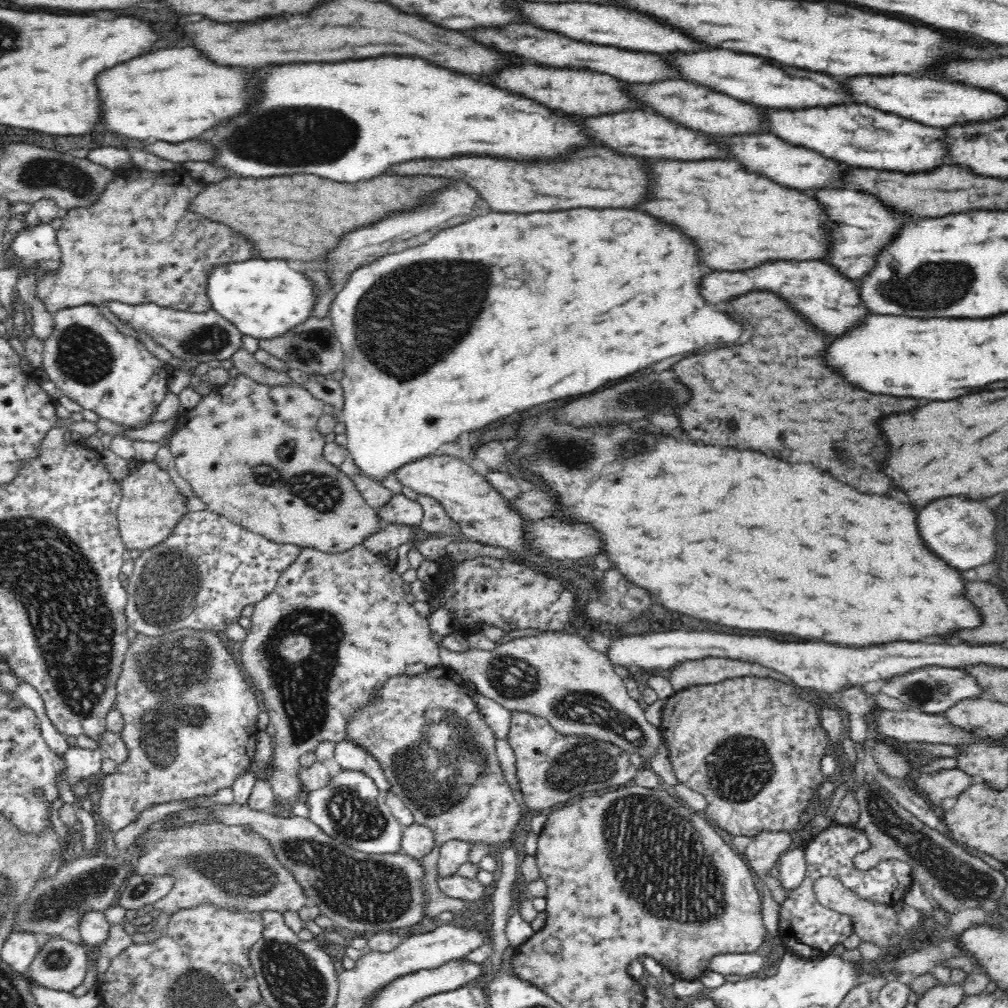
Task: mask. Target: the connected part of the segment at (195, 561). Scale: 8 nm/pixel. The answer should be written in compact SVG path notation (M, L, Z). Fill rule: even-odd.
M208 509L180 514L162 542L141 551L139 559L134 560L133 573L128 581L123 581L127 592L127 629L134 630L138 637L148 638L188 629L217 638L218 634L228 634L238 624L244 607L261 602L273 590L280 572L296 560L302 549L296 543L272 542Z

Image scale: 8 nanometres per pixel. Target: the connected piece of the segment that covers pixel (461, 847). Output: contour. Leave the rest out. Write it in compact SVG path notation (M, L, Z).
M448 841L439 845L435 865L436 880L455 876L458 868L468 861L472 844L466 841Z

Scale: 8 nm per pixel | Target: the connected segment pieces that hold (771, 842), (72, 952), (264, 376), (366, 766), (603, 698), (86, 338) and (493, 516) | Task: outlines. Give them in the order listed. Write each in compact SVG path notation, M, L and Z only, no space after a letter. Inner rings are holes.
M762 829L750 839L748 848L742 854L760 877L775 871L778 856L792 844L792 833L788 830Z
M54 937L40 948L26 973L38 987L71 993L84 980L86 951L83 944Z
M242 347L238 348L236 352L232 352L228 359L232 361L232 367L236 368L240 375L251 378L255 382L266 384L291 382L285 373L260 364L252 357L252 353Z
M342 740L336 743L333 757L342 770L364 773L372 779L374 785L382 794L390 791L390 785L386 781L382 769L378 767L376 761L372 760L372 757L366 755L366 752L358 746Z
M546 630L542 634L510 640L494 650L466 648L464 652L454 652L439 646L439 658L442 666L453 669L464 680L477 686L482 696L498 703L510 714L526 713L530 718L545 722L558 737L593 739L603 745L618 746L640 757L648 757L659 744L656 727L646 721L638 702L626 693L624 679L616 674L612 660L607 654L592 648L578 632Z
M76 304L58 308L53 311L53 319L52 330L43 338L44 352L40 375L53 380L59 392L79 402L84 409L93 410L102 419L108 418L130 426L134 426L136 422L144 424L144 418L148 418L167 395L167 381L173 368L156 359L144 344L120 332L95 304Z
M429 455L416 458L412 462L404 462L396 466L390 474L402 484L412 488L414 492L428 498L434 498L442 505L450 518L459 522L460 528L471 541L479 541L486 545L503 546L515 553L527 552L520 547L520 520L514 511L510 511L504 499L490 488L490 484L476 473L470 465L451 455Z

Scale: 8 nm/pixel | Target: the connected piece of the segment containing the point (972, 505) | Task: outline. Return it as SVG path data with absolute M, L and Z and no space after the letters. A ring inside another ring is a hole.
M942 498L930 502L918 512L916 528L924 546L950 568L968 570L994 558L994 514L990 512L990 506L984 508L980 502L964 502L962 498Z

